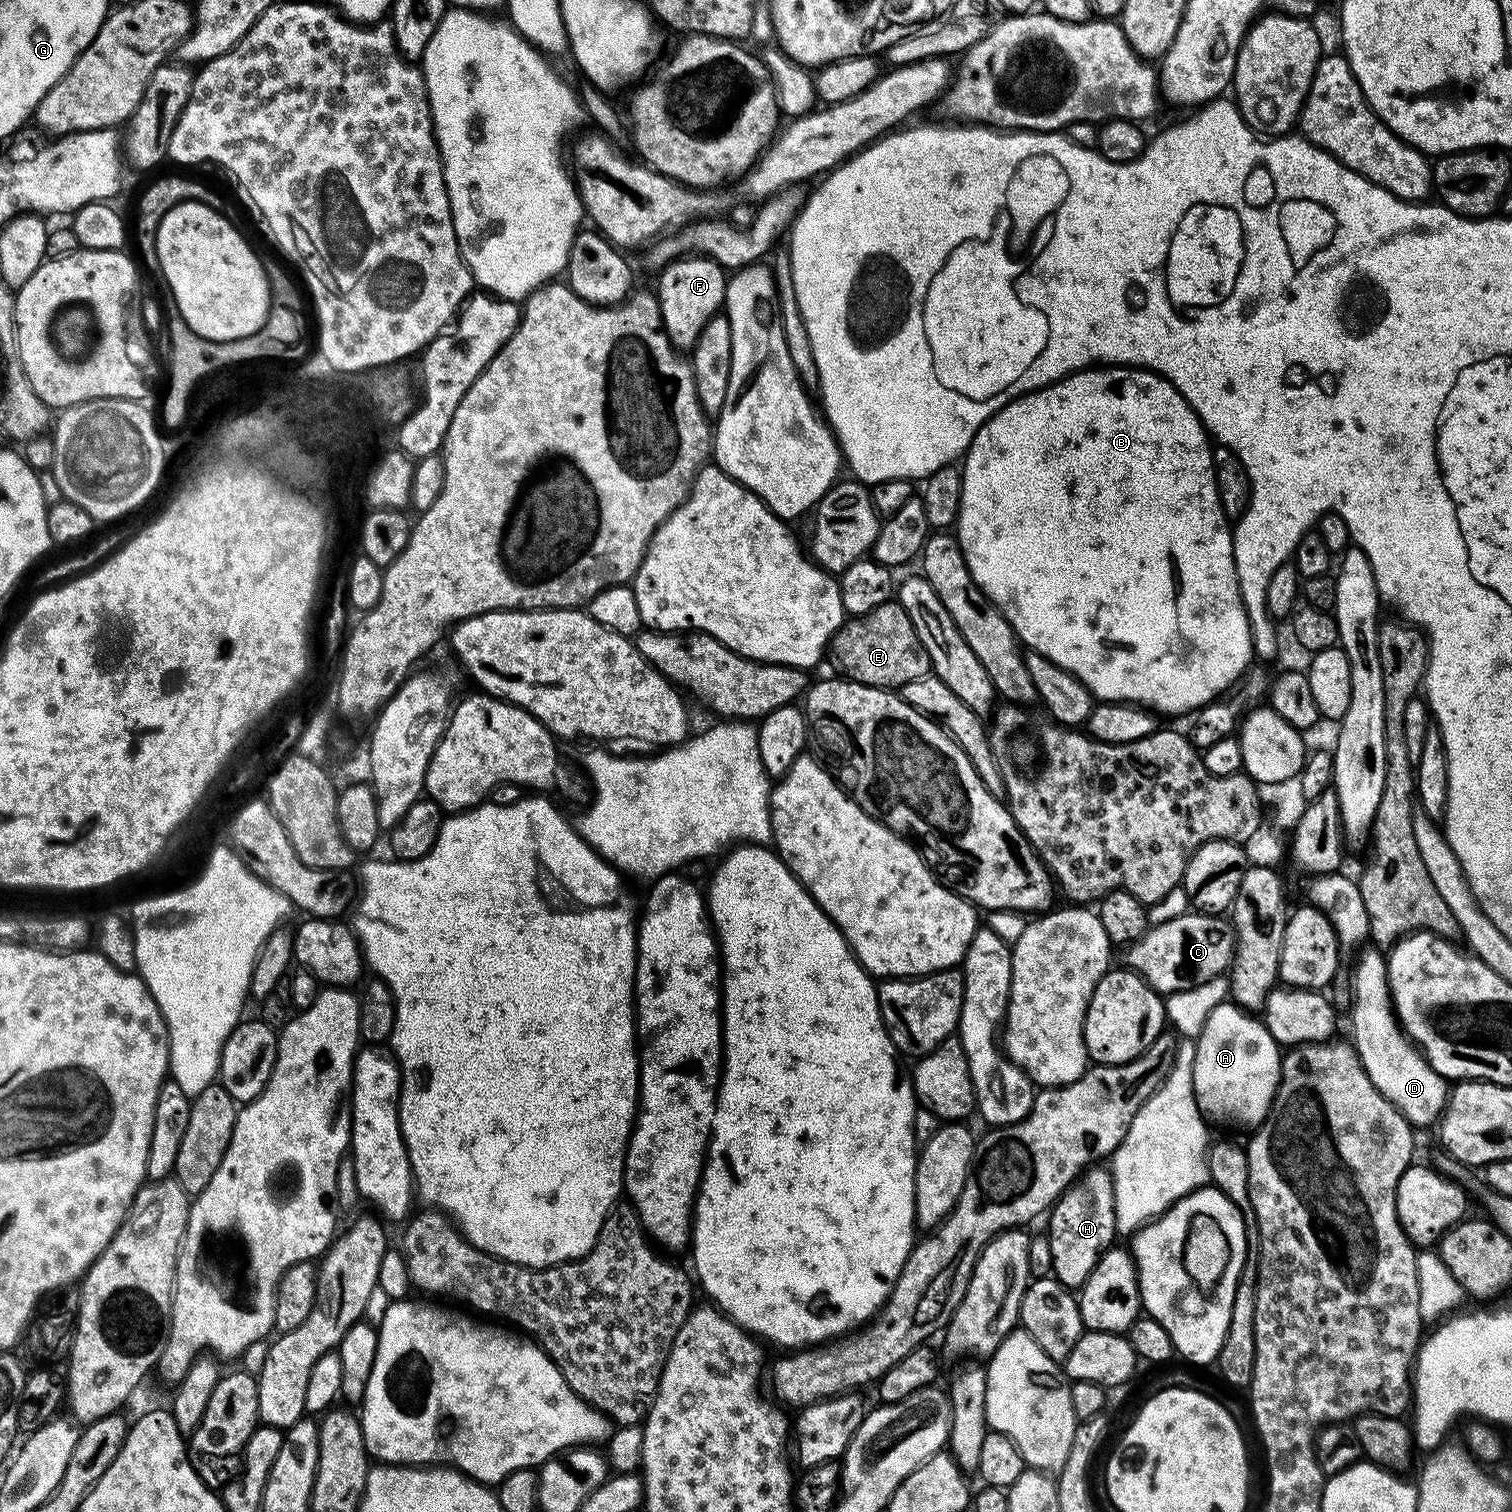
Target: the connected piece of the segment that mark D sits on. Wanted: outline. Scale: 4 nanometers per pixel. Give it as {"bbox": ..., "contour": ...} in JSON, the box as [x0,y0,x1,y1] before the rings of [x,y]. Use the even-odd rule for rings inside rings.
{"bbox":[1350,946,1450,1125],"contour":[[[1368,946],[1368,949],[1356,960],[1356,969],[1350,977],[1350,1009],[1352,1008],[1352,1037],[1356,1053],[1360,1055],[1362,1066],[1374,1082],[1374,1086],[1382,1093],[1390,1103],[1405,1116],[1409,1124],[1435,1125],[1440,1119],[1440,1113],[1448,1104],[1450,1091],[1449,1081],[1445,1080],[1433,1070],[1424,1060],[1424,1055],[1419,1048],[1412,1043],[1400,1027],[1400,1021],[1396,1019],[1396,1013],[1392,1006],[1392,992],[1388,988],[1388,966],[1386,956],[1381,949]]]}

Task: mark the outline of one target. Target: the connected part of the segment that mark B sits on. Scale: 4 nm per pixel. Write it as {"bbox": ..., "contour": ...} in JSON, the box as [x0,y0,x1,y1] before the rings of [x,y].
{"bbox":[954,366,1254,717],"contour":[[[1093,366],[1085,368],[1082,372],[1074,372],[1070,376],[1063,376],[1054,384],[1039,388],[1037,392],[1027,392],[1025,396],[1019,396],[1017,400],[1010,401],[1005,408],[994,413],[976,431],[972,445],[968,447],[968,451],[963,457],[960,513],[954,523],[954,535],[960,542],[960,549],[966,558],[966,566],[970,570],[974,582],[988,595],[988,599],[996,605],[1000,613],[1007,618],[1009,626],[1016,632],[1017,640],[1025,649],[1050,658],[1050,662],[1054,662],[1058,666],[1062,666],[1062,670],[1074,674],[1074,678],[1081,680],[1097,701],[1135,704],[1141,708],[1147,708],[1149,712],[1159,714],[1161,717],[1163,717],[1162,715],[1180,716],[1183,712],[1192,714],[1211,704],[1217,698],[1223,697],[1249,671],[1250,665],[1253,663],[1253,661],[1251,662],[1254,660],[1254,653],[1250,622],[1244,609],[1242,594],[1238,586],[1238,574],[1234,566],[1234,550],[1232,549],[1234,528],[1230,523],[1230,517],[1224,512],[1224,507],[1220,505],[1220,491],[1216,485],[1216,467],[1212,465],[1213,451],[1210,437],[1204,431],[1204,423],[1198,419],[1192,407],[1186,402],[1186,398],[1182,398],[1182,394],[1178,394],[1178,390],[1169,380],[1159,376],[1157,372],[1149,372],[1147,368]]]}

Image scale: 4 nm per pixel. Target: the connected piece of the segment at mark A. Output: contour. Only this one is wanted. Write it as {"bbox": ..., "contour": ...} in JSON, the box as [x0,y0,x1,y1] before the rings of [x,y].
{"bbox":[1192,1000,1280,1127],"contour":[[[1227,1000],[1216,1006],[1200,1027],[1192,1070],[1197,1107],[1211,1123],[1259,1127],[1268,1116],[1280,1085],[1280,1066],[1270,1055],[1269,1037],[1258,1033],[1259,1019]]]}

